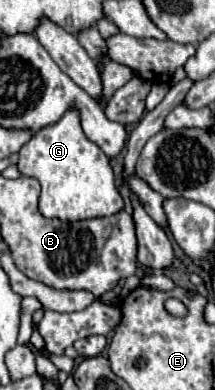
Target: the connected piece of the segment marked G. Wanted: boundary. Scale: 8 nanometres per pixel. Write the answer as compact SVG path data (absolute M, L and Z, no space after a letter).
M68 108L68 112L56 124L40 128L20 148L16 166L24 176L32 176L40 182L40 212L46 218L76 222L112 216L124 208L122 196L116 190L116 178L110 160L94 142L84 136L78 108Z

